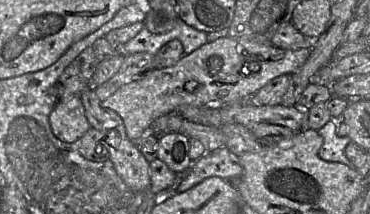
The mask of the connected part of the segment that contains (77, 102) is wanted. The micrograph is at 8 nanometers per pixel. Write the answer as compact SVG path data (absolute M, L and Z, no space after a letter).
M80 95L58 101L49 115L53 134L63 142L76 142L91 127Z

